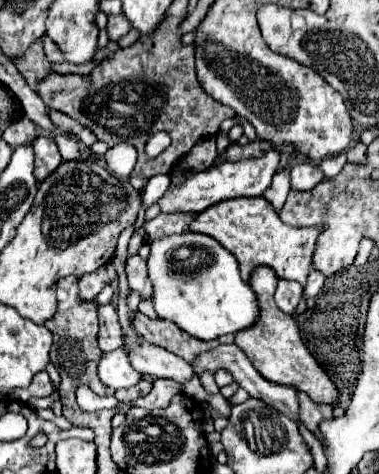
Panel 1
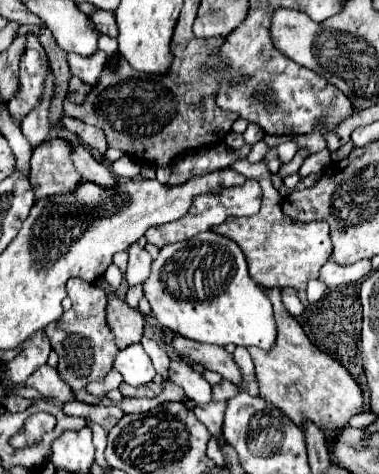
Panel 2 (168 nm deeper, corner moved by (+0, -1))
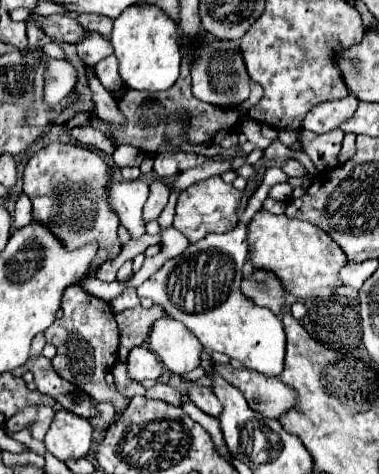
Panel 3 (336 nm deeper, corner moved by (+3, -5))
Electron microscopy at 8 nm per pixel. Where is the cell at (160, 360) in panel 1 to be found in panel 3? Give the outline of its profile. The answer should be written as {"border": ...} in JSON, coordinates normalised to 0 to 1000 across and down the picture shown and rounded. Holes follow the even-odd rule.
{"border":[[[499,808],[493,816],[493,838],[499,846],[509,846],[515,854],[530,859],[530,867],[562,876],[562,880],[578,880],[583,871],[583,850],[578,842],[567,838],[567,829],[557,825],[557,816],[525,816],[515,808]]]}

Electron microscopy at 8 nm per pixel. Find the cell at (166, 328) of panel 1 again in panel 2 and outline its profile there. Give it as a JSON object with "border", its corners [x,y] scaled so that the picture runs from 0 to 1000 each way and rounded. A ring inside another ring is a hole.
{"border":[[[491,711],[459,715],[459,732],[470,732],[470,741],[480,741],[480,749],[491,749],[501,757],[522,757],[522,766],[533,766],[544,778],[580,787],[591,800],[612,804],[617,812],[639,808],[639,787],[633,787],[628,770],[617,766],[612,749],[591,741],[591,732],[501,719]]]}

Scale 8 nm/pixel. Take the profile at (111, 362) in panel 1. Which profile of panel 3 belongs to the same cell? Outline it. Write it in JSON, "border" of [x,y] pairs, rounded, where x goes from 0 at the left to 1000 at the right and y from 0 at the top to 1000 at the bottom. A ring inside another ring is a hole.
{"border":[[[372,728],[346,736],[346,749],[335,753],[335,791],[361,808],[377,808],[383,800],[414,804],[430,791],[430,774],[398,736]]]}

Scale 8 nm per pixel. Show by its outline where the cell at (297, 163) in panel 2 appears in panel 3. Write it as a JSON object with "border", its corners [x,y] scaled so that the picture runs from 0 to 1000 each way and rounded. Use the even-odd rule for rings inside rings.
{"border":[[[879,272],[879,276],[847,281],[847,285],[831,285],[821,276],[789,281],[799,319],[821,331],[821,340],[831,344],[831,352],[842,361],[879,357],[889,348],[889,327],[900,319],[905,289],[910,289],[910,281],[900,272]]]}

